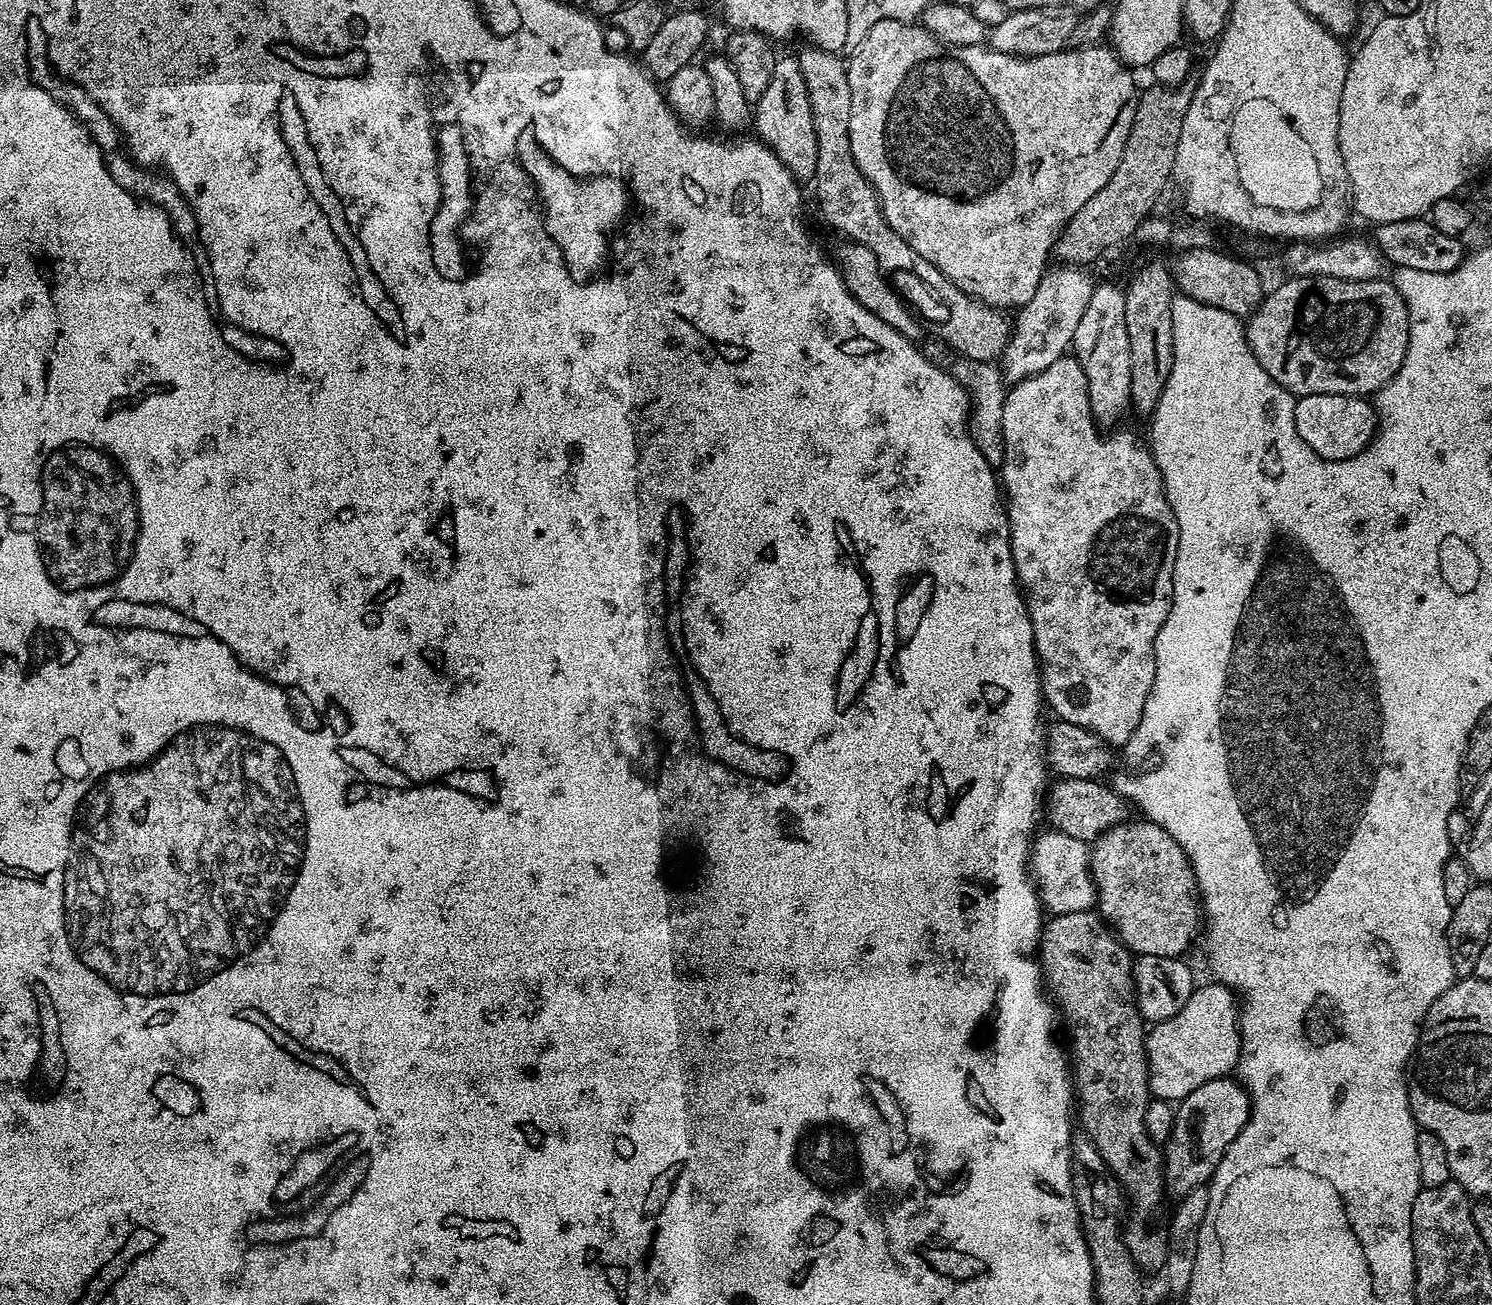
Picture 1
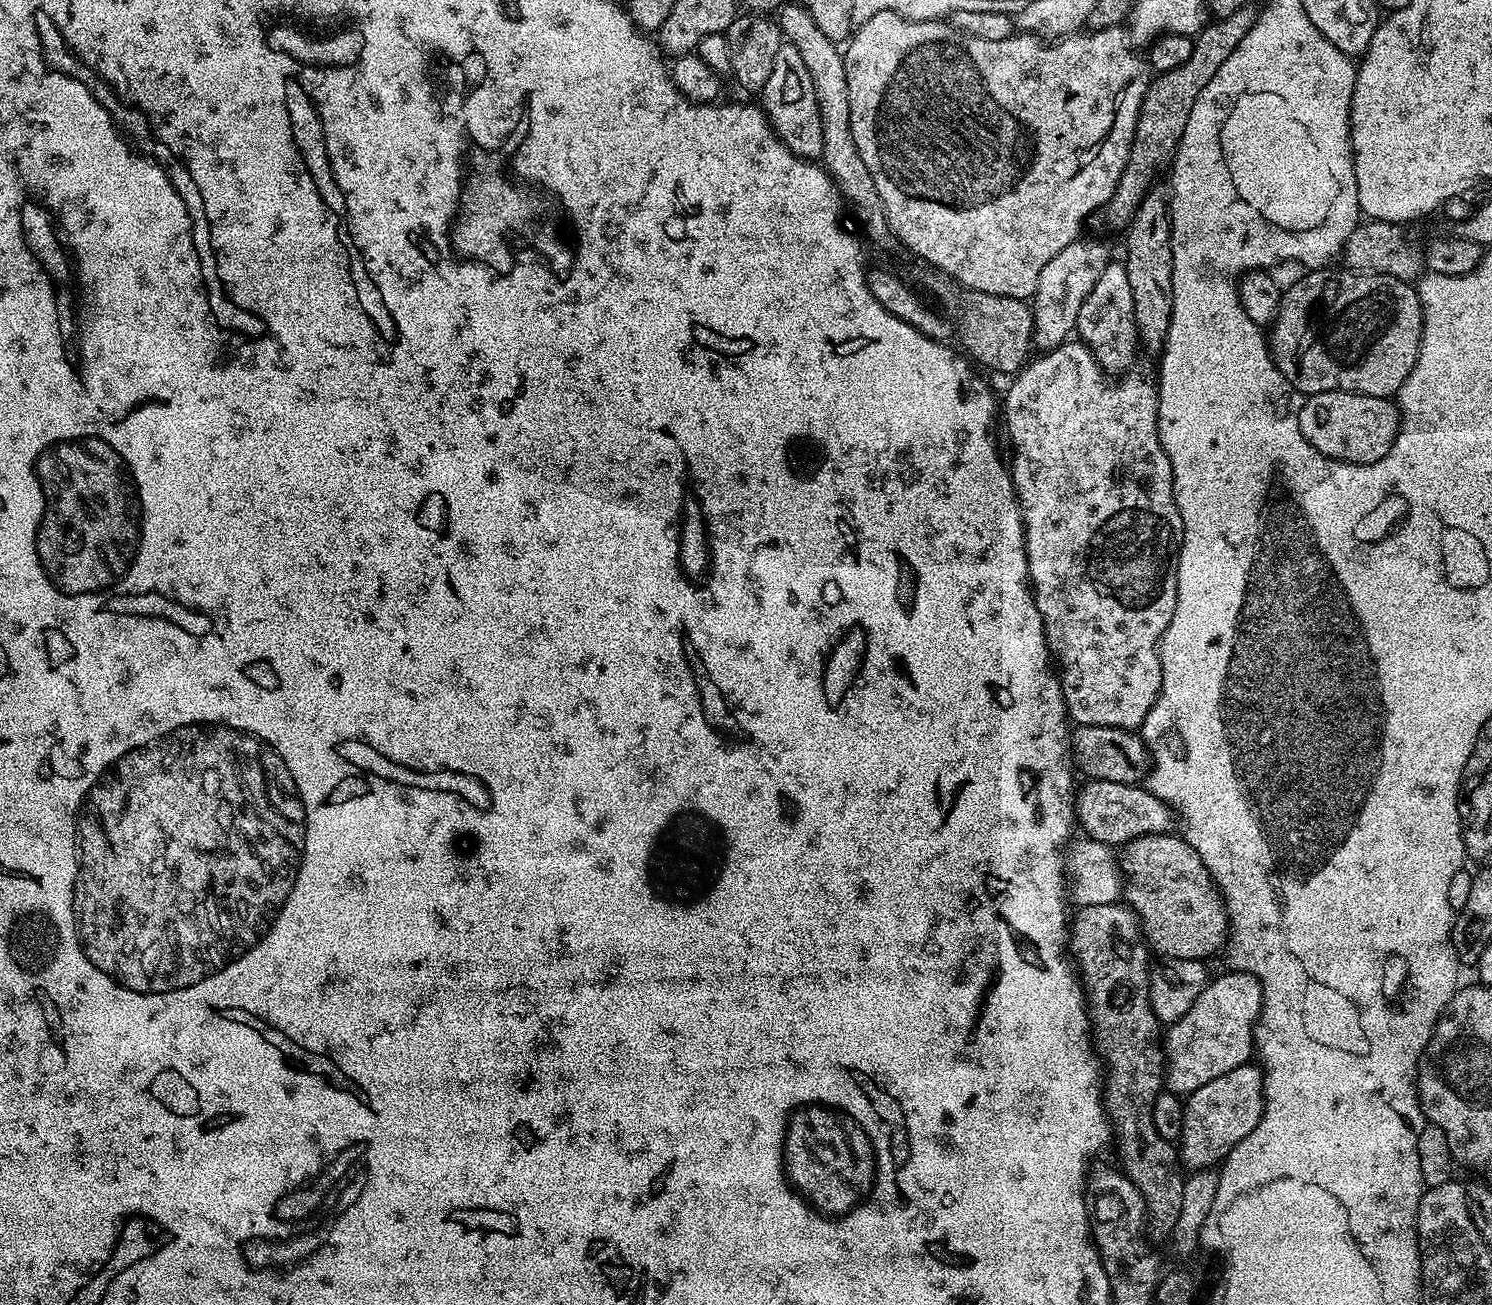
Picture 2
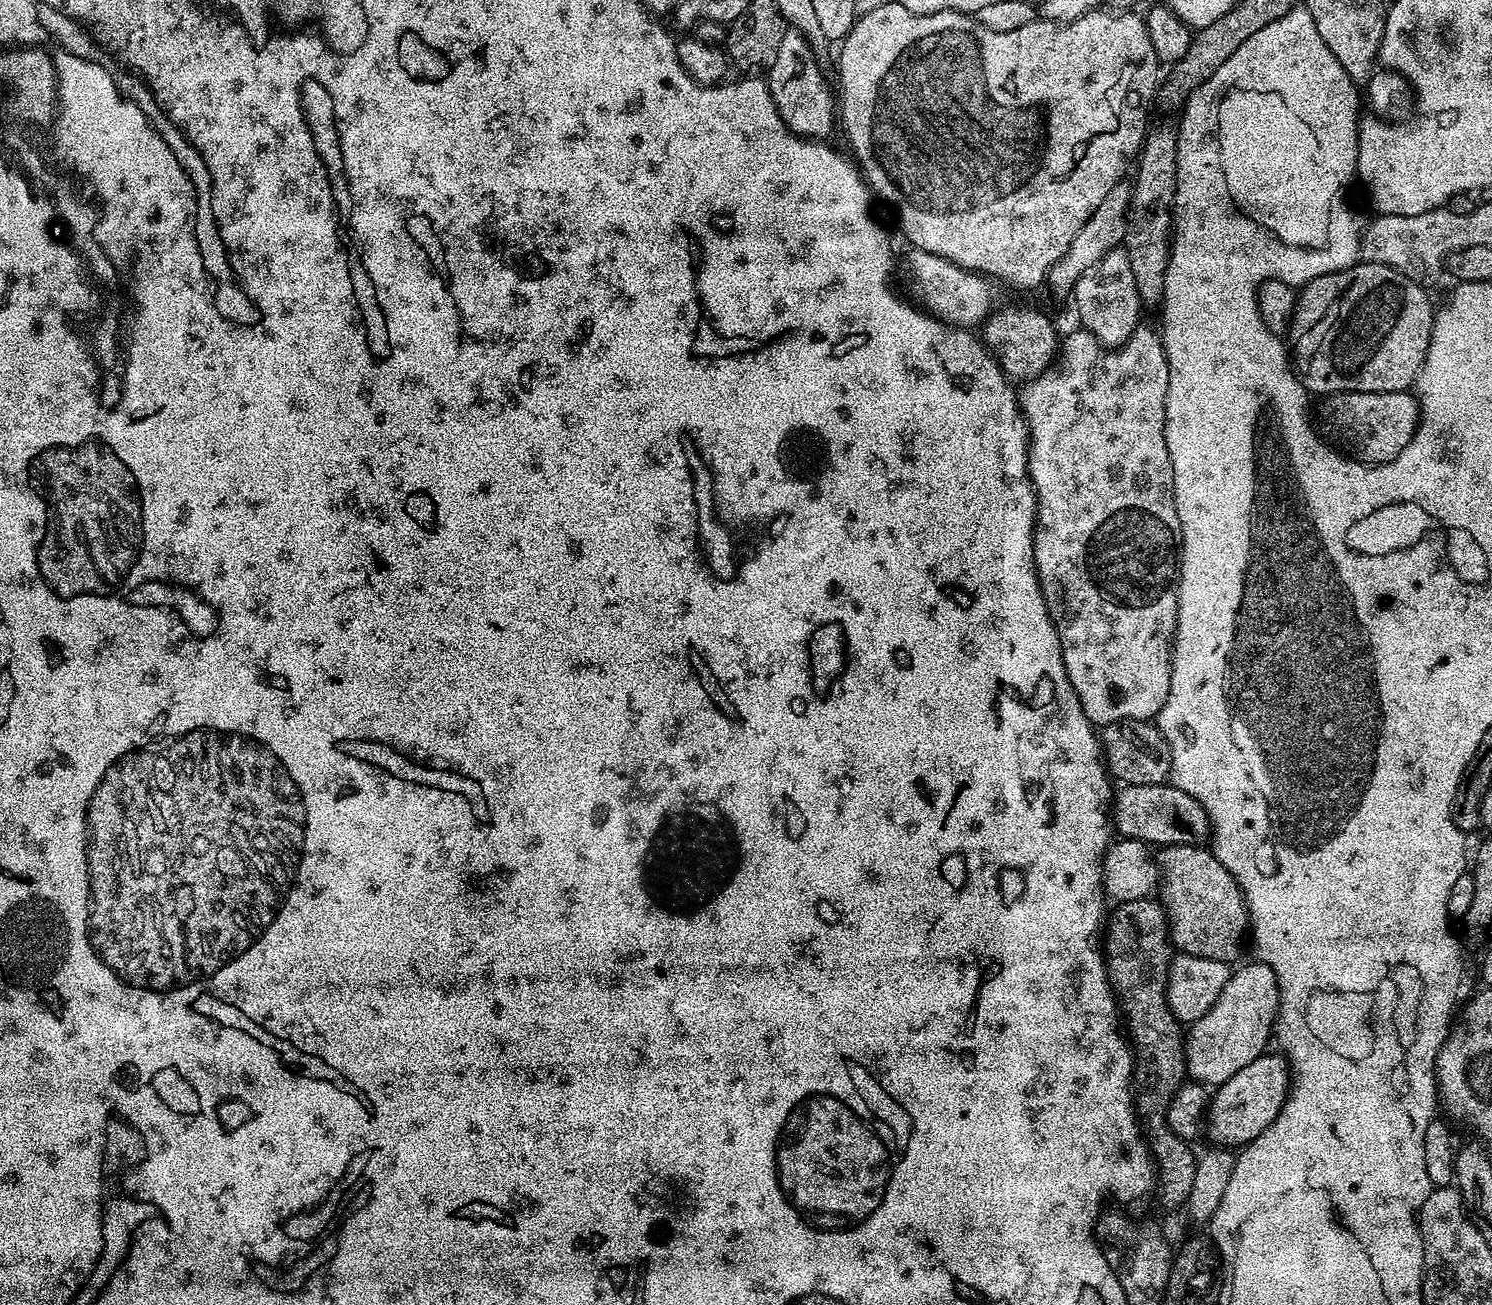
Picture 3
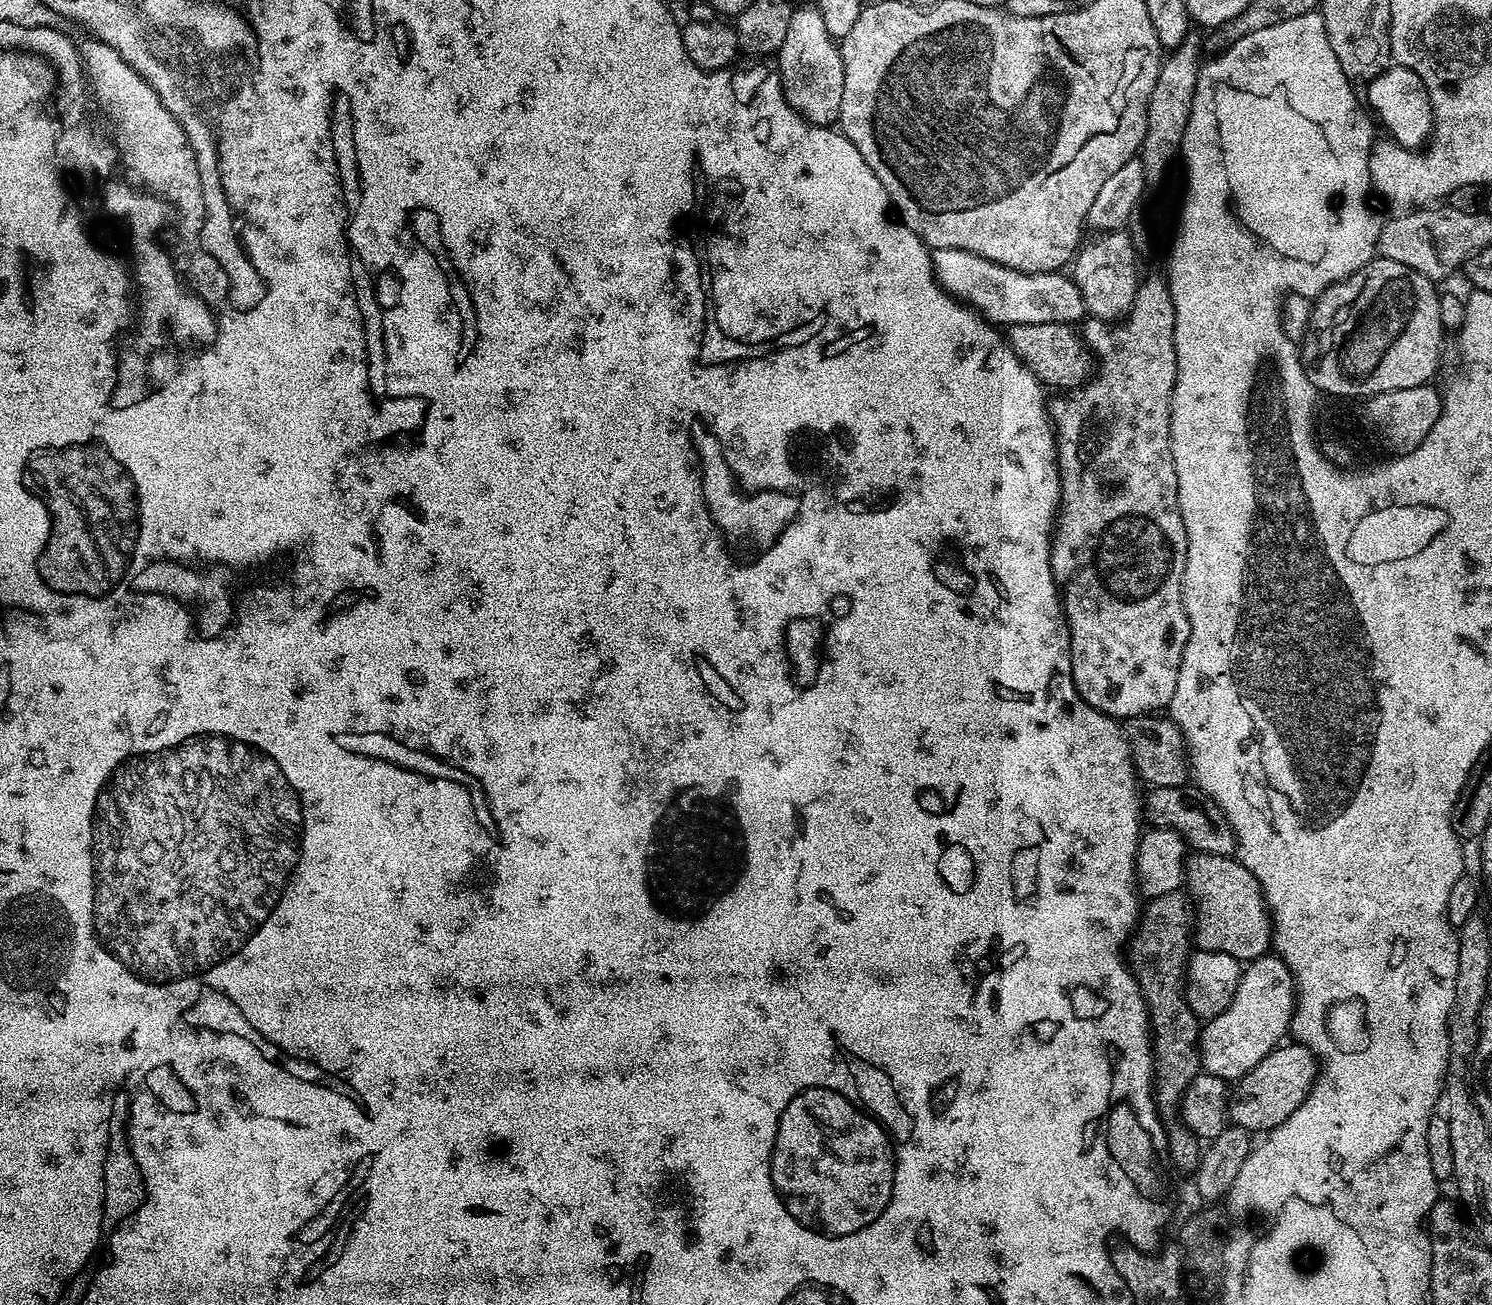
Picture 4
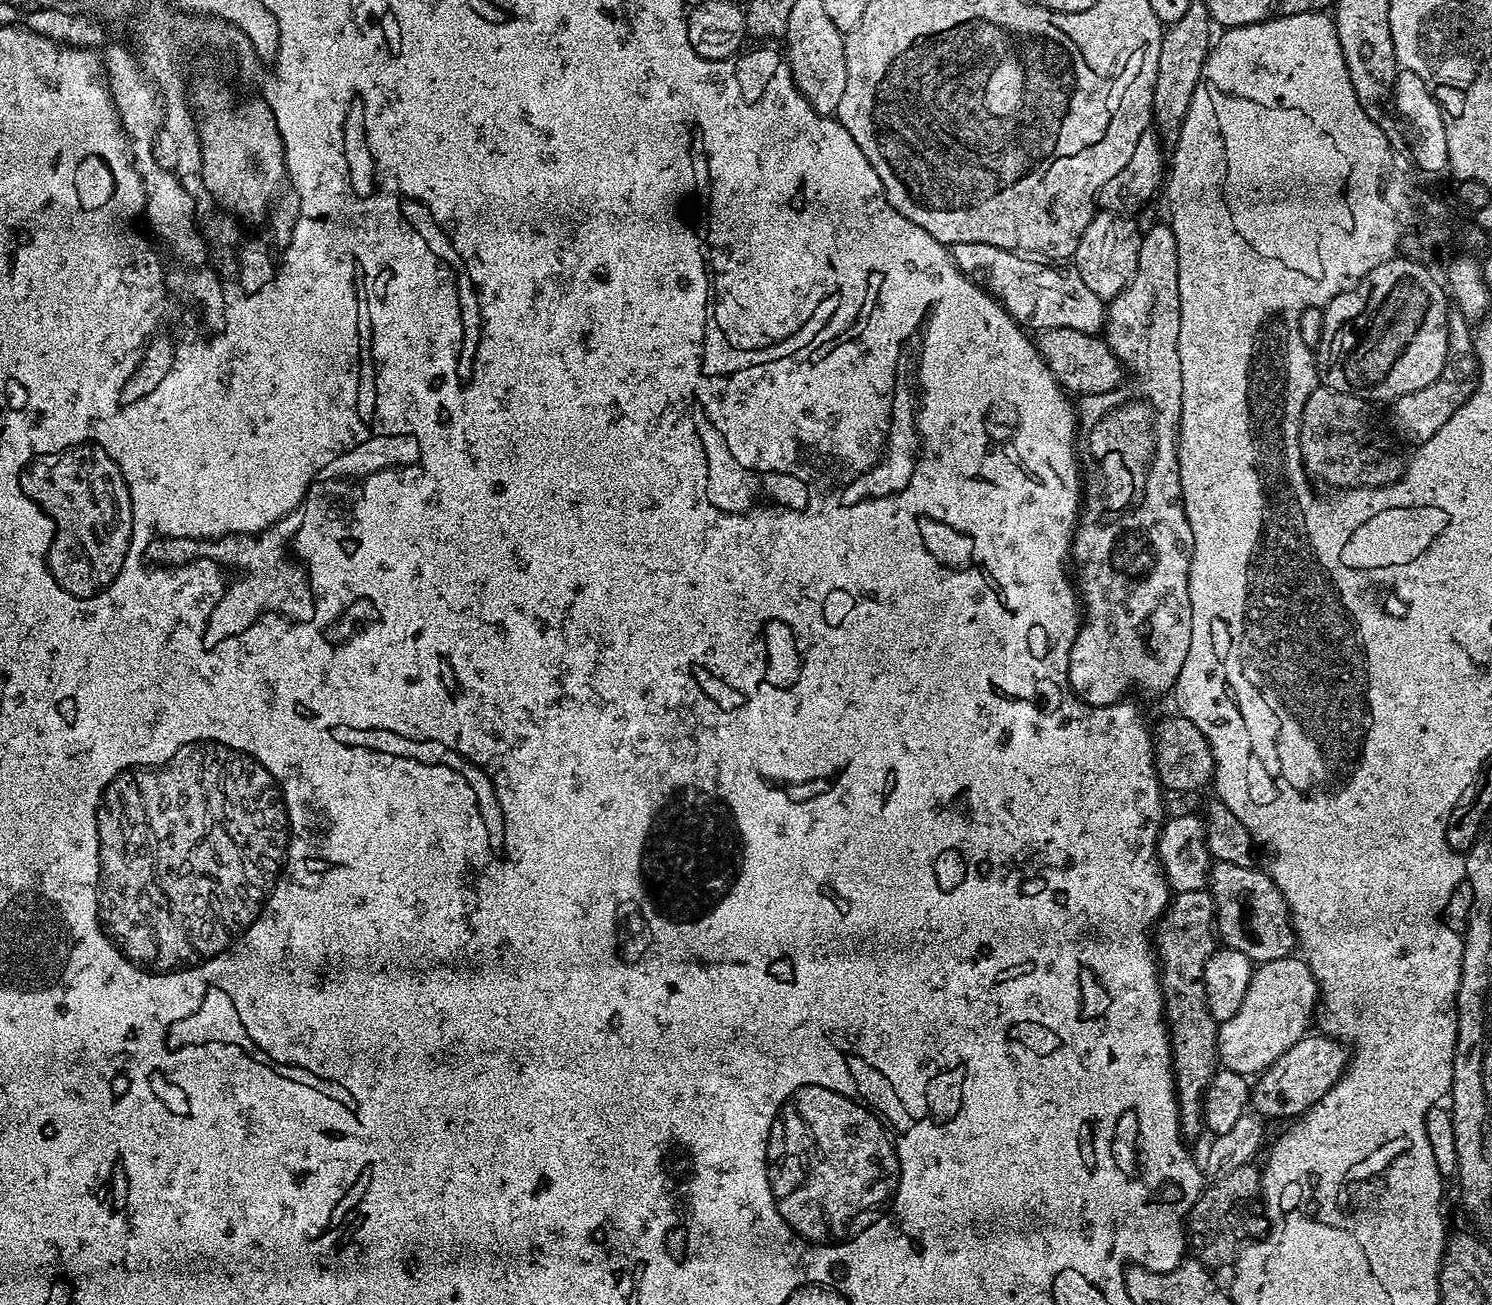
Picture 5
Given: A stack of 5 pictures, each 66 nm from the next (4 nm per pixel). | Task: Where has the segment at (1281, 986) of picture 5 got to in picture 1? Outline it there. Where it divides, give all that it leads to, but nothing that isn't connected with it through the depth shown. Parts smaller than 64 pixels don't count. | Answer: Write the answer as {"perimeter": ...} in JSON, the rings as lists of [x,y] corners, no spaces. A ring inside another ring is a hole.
{"perimeter":[[[1211,982],[1193,987],[1190,998],[1174,1018],[1166,1018],[1160,1024],[1151,1025],[1144,1041],[1148,1055],[1148,1090],[1157,1100],[1179,1102],[1185,1100],[1198,1086],[1206,1082],[1223,1080],[1235,1069],[1240,1060],[1240,1009],[1237,993],[1222,983]]]}

